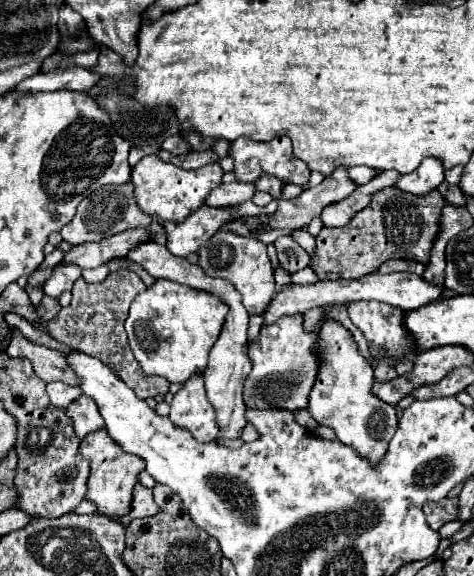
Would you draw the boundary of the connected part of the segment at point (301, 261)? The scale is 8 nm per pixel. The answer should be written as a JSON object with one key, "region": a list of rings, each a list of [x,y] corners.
{"region":[[[282,237],[282,239],[276,239],[274,241],[274,247],[278,251],[278,259],[280,259],[280,265],[288,271],[288,273],[294,273],[298,269],[304,269],[308,267],[308,253],[292,239],[292,237]]]}

